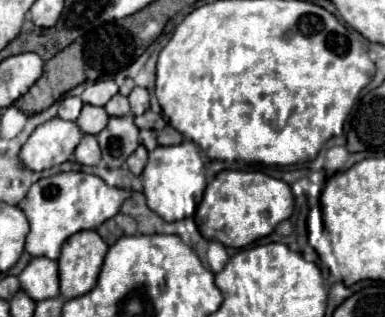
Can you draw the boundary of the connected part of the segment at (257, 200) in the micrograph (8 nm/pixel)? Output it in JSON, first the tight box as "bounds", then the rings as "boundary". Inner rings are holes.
{"bounds":[194,170,294,248],"boundary":[[[222,170],[208,184],[194,220],[206,240],[222,242],[228,248],[244,248],[258,238],[272,234],[282,220],[292,216],[292,210],[294,194],[286,182],[280,182],[262,172]]]}

